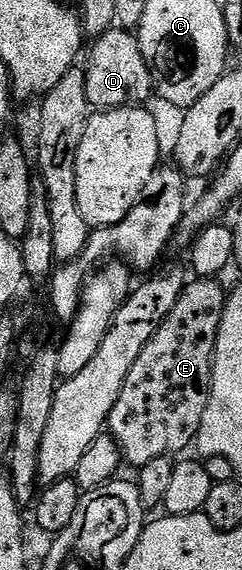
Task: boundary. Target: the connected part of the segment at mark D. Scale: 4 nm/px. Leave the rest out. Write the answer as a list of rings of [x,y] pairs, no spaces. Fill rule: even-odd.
[[[113,28],[107,30],[91,43],[92,55],[89,56],[89,66],[84,70],[84,83],[86,84],[86,96],[89,107],[100,110],[117,110],[119,106],[138,106],[147,103],[148,97],[153,97],[154,87],[150,68],[146,68],[146,60],[140,51],[140,45],[135,33],[131,30]]]

